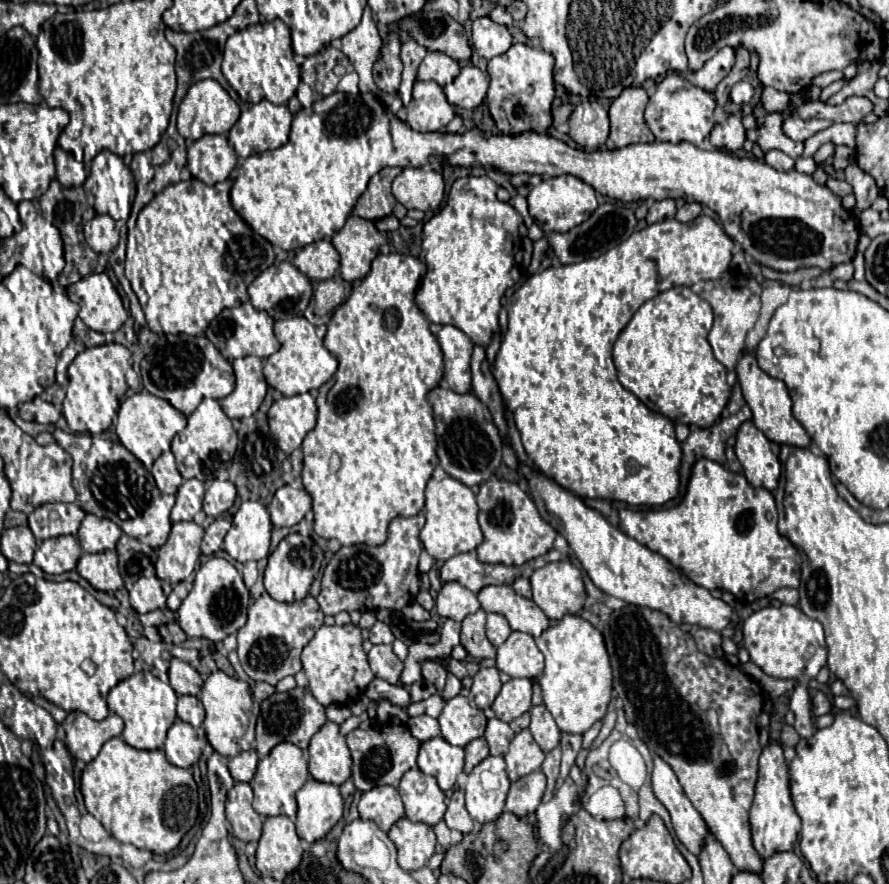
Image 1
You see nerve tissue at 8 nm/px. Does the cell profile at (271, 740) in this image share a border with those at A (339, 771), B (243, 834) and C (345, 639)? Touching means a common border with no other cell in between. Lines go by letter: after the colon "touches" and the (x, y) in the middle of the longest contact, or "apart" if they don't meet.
A: touches (313, 735)
B: apart
C: touches (315, 697)

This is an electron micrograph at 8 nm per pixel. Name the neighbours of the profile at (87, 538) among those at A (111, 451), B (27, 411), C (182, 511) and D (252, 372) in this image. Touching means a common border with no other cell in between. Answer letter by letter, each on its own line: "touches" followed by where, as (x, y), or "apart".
A: touches (107, 519)
B: apart
C: apart
D: apart

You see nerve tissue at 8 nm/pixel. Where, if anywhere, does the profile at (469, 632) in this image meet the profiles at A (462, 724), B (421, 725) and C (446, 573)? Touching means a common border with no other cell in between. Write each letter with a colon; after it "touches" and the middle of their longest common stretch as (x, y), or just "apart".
A: apart
B: apart
C: apart

